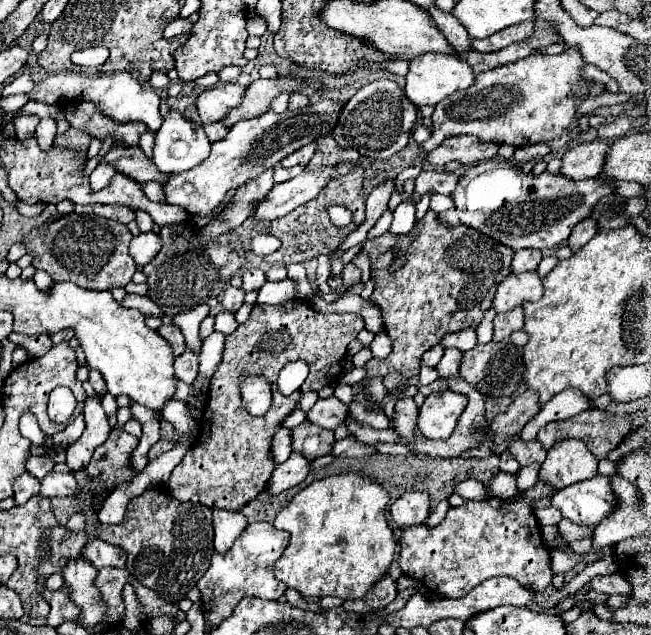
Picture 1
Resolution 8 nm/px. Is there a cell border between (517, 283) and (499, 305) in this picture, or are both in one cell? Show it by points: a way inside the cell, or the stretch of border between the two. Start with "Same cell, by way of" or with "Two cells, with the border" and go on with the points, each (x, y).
Same cell, by way of (502, 291)

